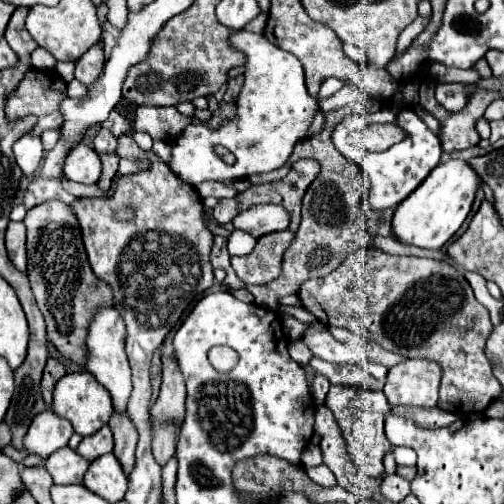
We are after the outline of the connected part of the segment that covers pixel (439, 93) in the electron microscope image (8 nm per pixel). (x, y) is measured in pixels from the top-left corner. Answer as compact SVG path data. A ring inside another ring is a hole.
M440 83L436 85L436 99L442 107L450 111L460 111L466 105L466 93L460 83Z

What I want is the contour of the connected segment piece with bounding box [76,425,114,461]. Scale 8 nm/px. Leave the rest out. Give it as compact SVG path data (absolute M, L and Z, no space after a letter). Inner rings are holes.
M104 425L98 433L94 433L94 435L90 435L90 437L84 437L76 451L78 451L84 459L94 461L94 459L98 459L98 457L104 455L104 453L110 453L112 449L114 449L112 431L110 431L108 425Z

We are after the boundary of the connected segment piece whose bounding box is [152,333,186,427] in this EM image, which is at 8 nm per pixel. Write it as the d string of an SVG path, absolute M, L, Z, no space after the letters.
M172 333L166 335L160 347L162 359L162 387L160 395L152 407L152 427L160 423L182 423L184 421L184 399L186 399L186 385L180 373L180 367L174 359L172 349Z

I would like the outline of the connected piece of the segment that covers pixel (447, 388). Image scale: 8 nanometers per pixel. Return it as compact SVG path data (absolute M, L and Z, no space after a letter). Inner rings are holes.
M360 249L344 259L344 263L322 279L310 279L298 291L300 303L318 321L334 327L350 329L368 341L376 341L386 351L400 353L404 357L426 357L442 365L442 385L438 407L444 411L464 415L484 411L502 393L502 385L492 375L492 367L484 355L486 339L492 331L490 315L472 293L472 287L464 275L450 263L420 257L388 255L380 249Z

